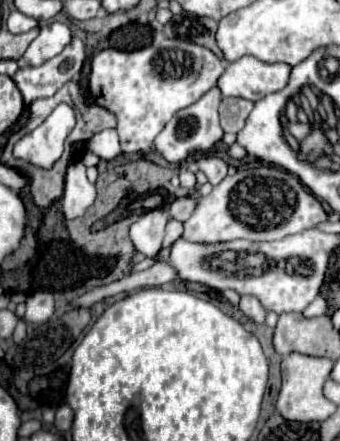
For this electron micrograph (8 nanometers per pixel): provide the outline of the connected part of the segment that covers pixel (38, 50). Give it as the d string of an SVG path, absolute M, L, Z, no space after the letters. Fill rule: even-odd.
M51 22L45 24L39 32L39 36L29 44L27 52L19 60L19 66L41 66L49 58L63 52L63 48L71 42L71 30L63 22Z

